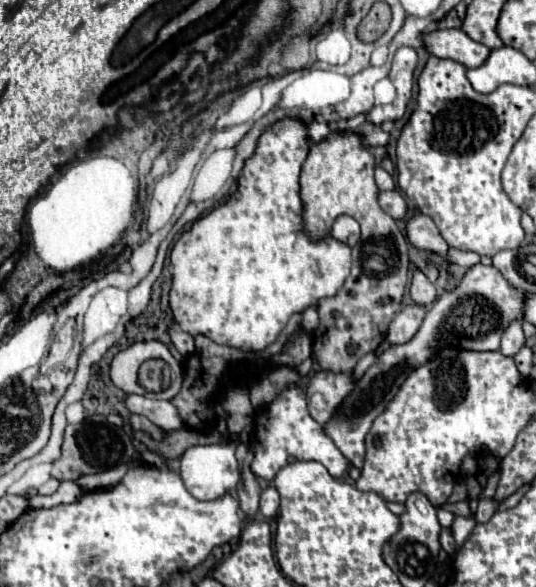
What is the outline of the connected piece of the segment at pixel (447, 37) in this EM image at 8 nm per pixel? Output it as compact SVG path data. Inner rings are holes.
M435 30L423 36L425 50L437 58L449 58L465 68L477 68L489 56L489 48L473 42L463 30Z

